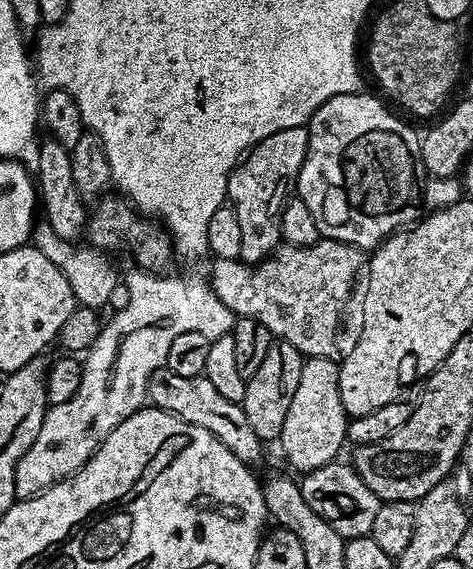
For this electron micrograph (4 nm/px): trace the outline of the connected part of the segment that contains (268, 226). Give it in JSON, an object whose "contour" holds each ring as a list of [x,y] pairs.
{"contour":[[[307,125],[286,128],[266,136],[266,140],[252,147],[232,169],[232,175],[228,177],[227,201],[234,212],[238,212],[238,224],[242,224],[242,252],[239,261],[249,264],[261,262],[281,245],[280,217],[306,160],[307,147]]]}

